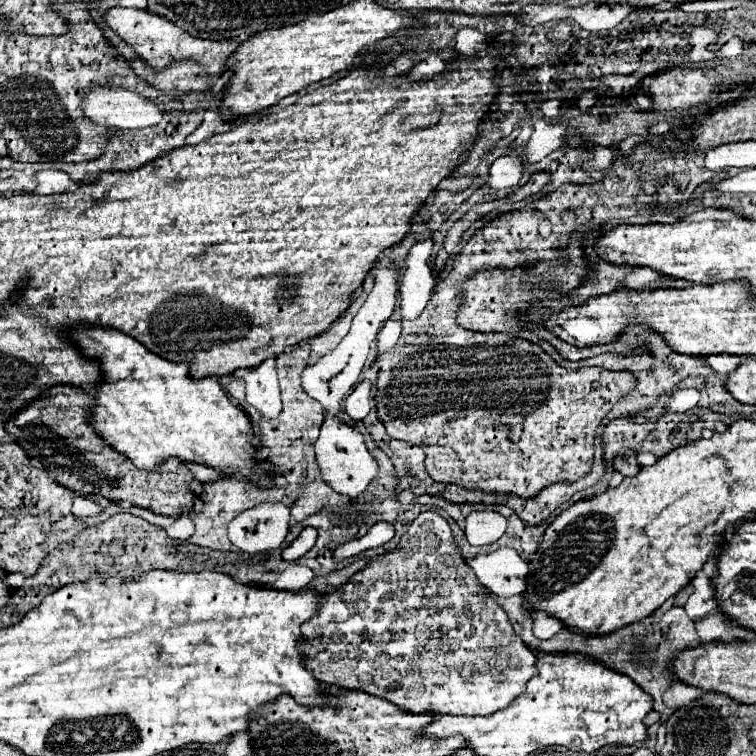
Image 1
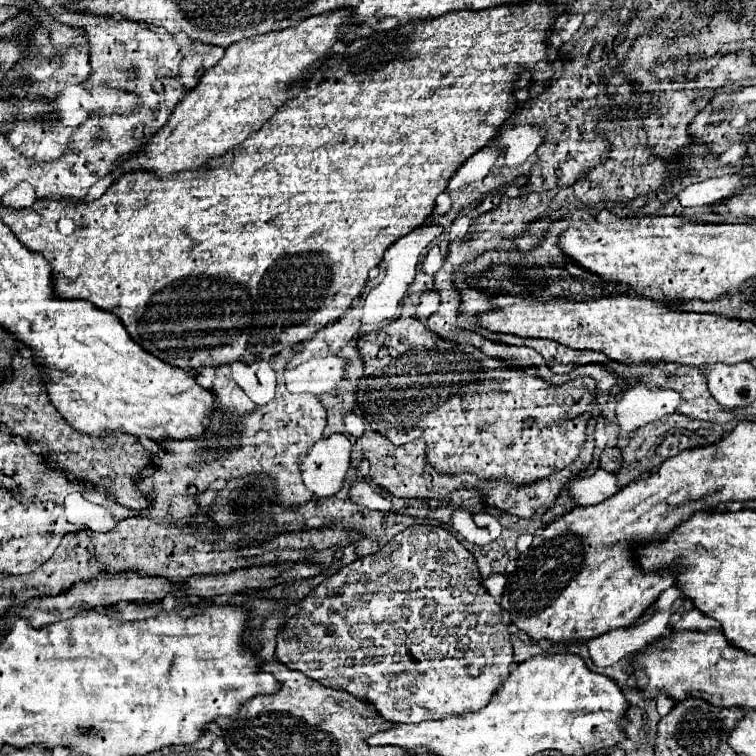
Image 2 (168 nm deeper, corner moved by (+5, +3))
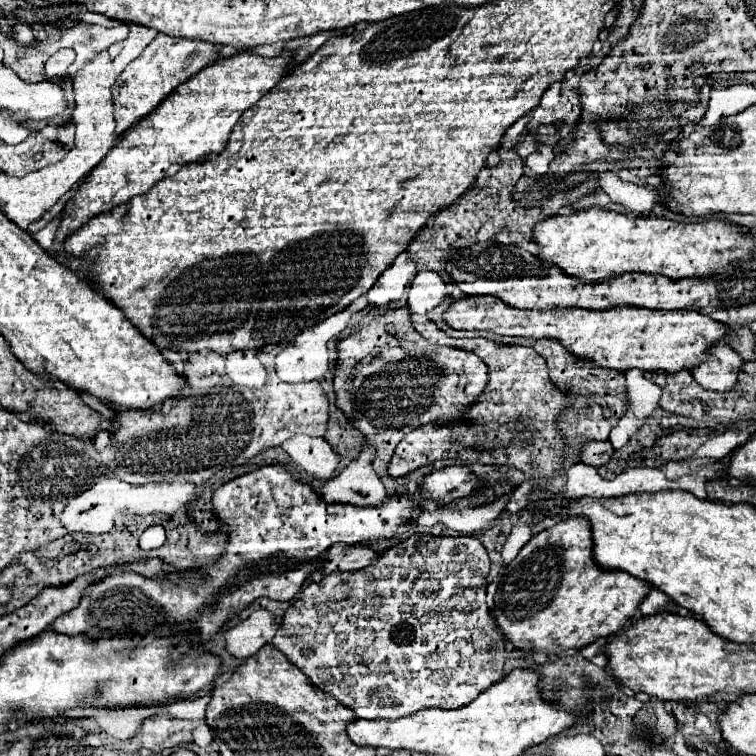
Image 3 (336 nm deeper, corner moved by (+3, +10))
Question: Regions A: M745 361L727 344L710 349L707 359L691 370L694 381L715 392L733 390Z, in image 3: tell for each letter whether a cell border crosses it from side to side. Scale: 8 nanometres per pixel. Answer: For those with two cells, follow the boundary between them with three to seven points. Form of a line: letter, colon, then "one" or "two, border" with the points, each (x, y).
A: one

